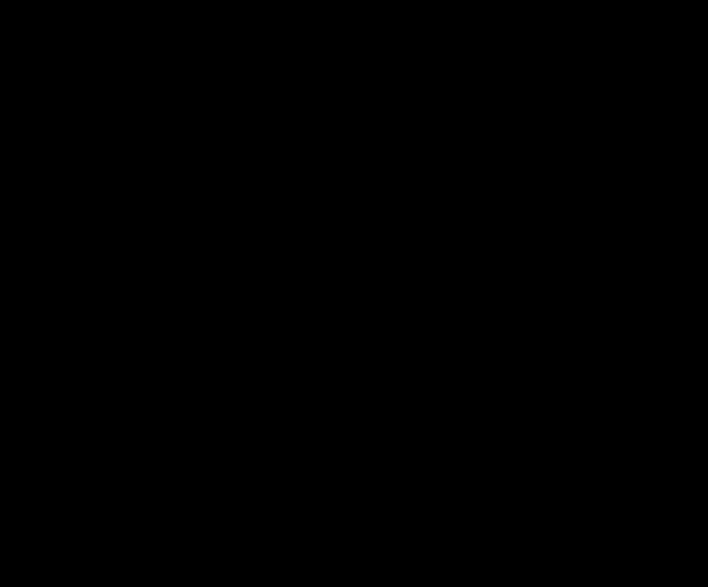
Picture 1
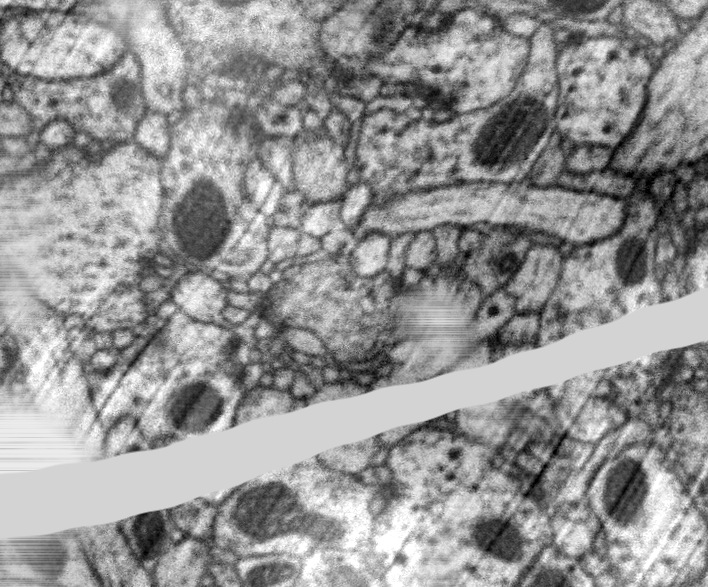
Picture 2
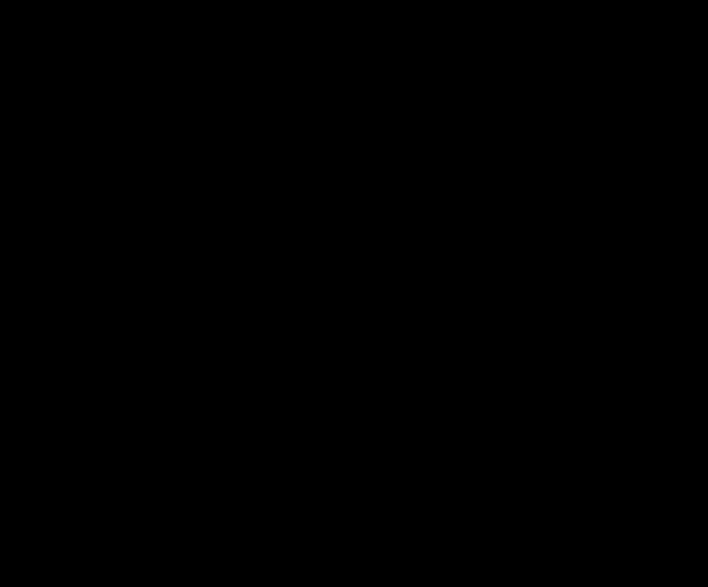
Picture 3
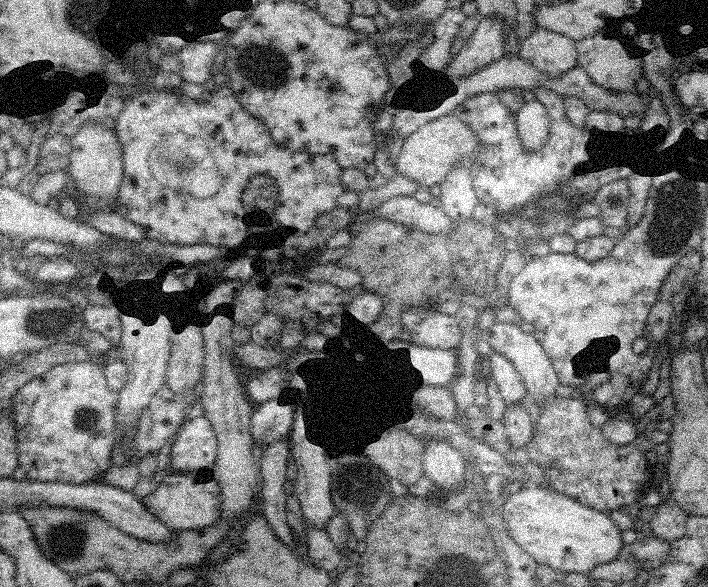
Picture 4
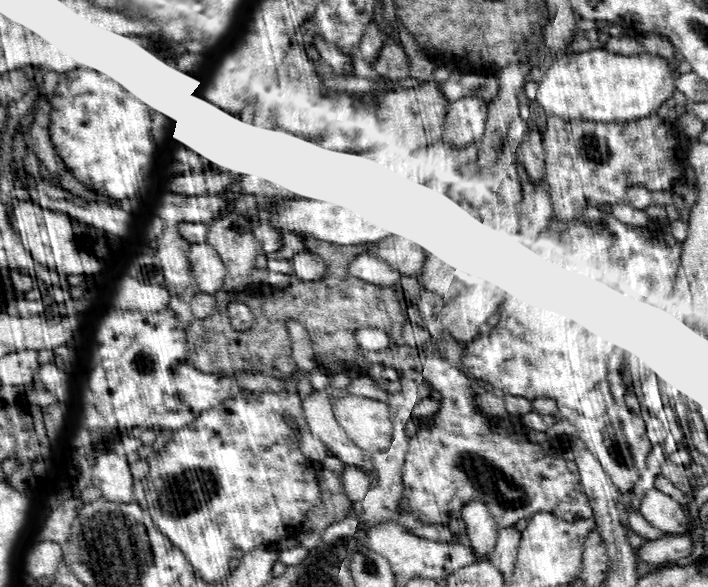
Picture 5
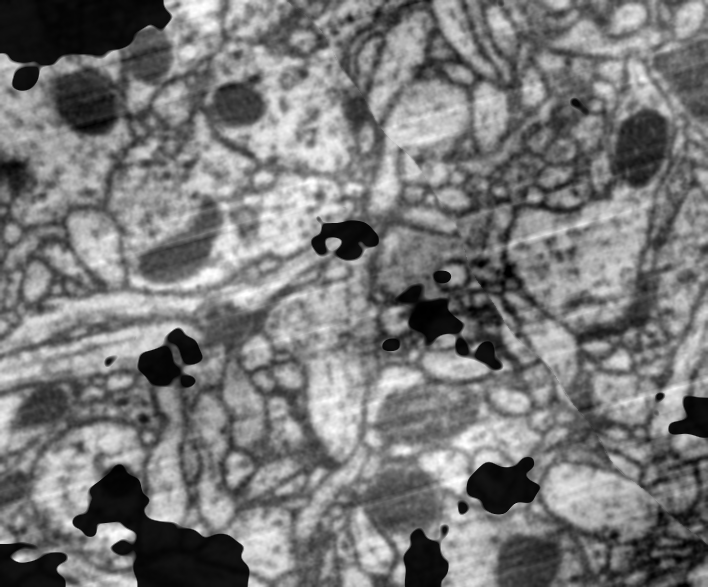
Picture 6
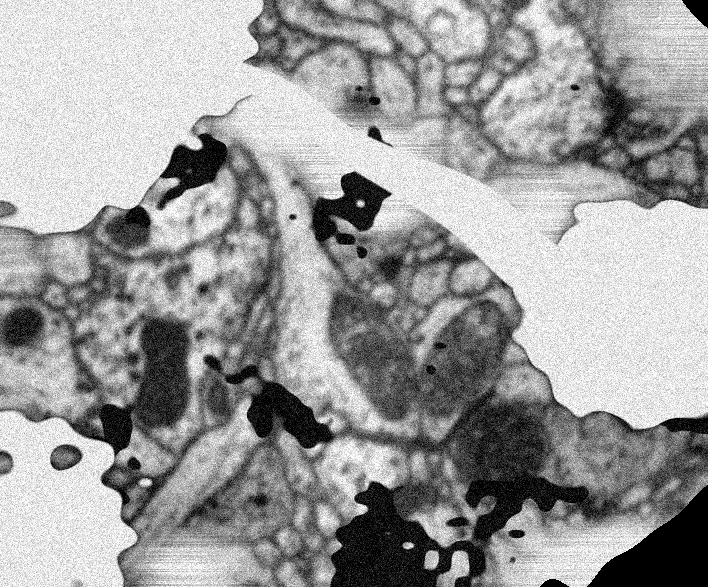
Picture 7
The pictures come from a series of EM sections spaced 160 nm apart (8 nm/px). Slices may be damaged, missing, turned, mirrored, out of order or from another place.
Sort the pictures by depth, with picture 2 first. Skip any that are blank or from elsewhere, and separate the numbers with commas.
2, 5, 4, 6, 7

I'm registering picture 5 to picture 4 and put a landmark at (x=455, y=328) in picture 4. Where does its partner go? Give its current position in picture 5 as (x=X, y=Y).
(x=426, y=264)

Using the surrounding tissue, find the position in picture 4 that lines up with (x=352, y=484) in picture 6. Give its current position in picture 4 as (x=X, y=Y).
(x=309, y=465)

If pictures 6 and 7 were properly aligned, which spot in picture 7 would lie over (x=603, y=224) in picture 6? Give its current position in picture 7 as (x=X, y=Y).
(x=537, y=64)

